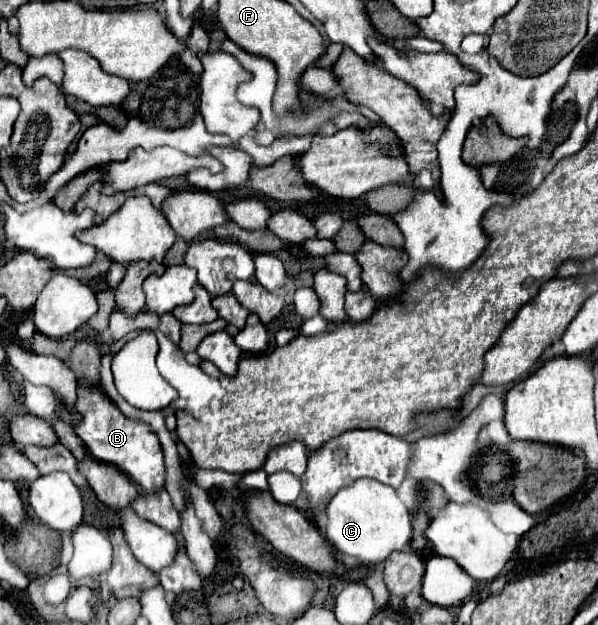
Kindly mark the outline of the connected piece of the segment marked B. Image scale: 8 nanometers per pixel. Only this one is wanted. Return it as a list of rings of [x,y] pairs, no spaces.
[[[79,382],[79,400],[73,410],[83,416],[83,420],[75,426],[75,432],[81,436],[93,458],[117,466],[127,478],[131,478],[131,482],[137,482],[147,494],[159,494],[161,490],[165,490],[163,450],[149,426],[125,418],[125,414],[121,414],[107,396],[103,396],[95,388],[89,388],[83,382]]]

